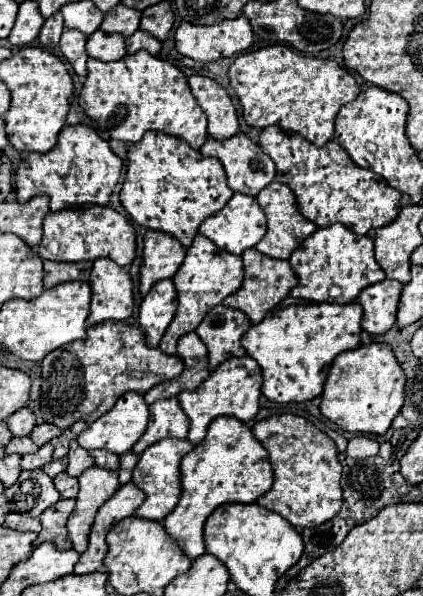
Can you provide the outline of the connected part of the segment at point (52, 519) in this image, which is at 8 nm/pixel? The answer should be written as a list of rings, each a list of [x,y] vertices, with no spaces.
[[[50,507],[48,511],[44,511],[40,515],[42,531],[38,533],[34,545],[50,541],[54,543],[56,549],[70,549],[72,543],[68,541],[68,535],[66,535],[66,519],[68,519],[68,513],[58,511],[58,507]]]

